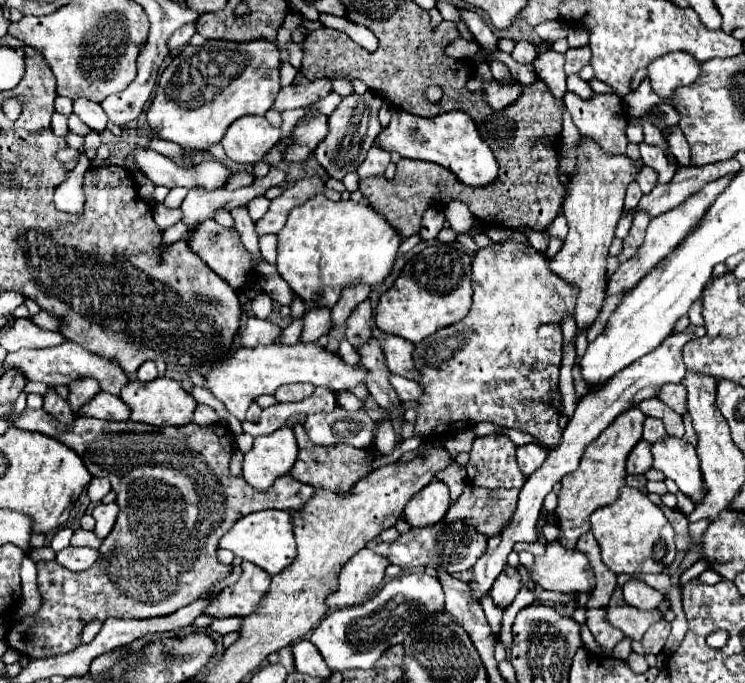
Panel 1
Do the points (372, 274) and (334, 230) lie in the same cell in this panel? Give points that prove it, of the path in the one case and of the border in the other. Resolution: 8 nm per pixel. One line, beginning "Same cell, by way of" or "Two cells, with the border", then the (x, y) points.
Same cell, by way of (376, 267), (352, 254)

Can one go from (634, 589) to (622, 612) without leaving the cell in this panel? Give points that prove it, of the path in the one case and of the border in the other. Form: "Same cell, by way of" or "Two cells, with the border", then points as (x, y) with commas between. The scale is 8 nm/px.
Two cells, with the border (622, 587), (622, 591), (625, 600), (627, 601), (627, 604), (630, 604), (635, 608), (639, 608), (639, 610), (642, 611), (649, 611), (658, 608)

